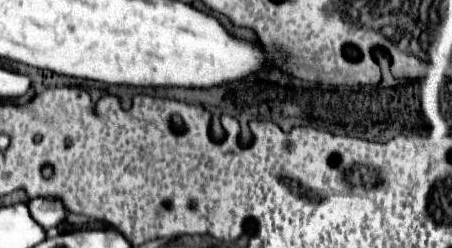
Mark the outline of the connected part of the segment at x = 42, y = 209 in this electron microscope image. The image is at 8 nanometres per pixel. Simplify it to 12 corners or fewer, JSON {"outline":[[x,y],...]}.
{"outline":[[56,199],[28,201],[32,219],[40,227],[58,227],[64,205]]}

